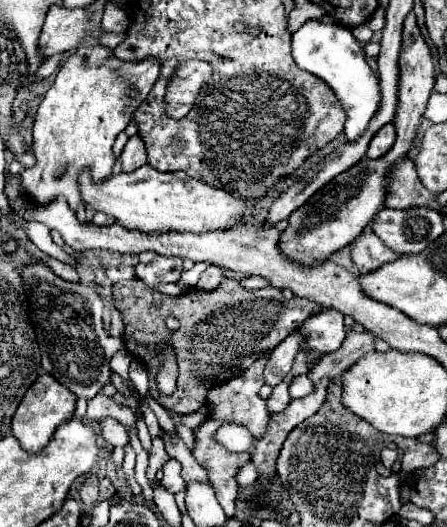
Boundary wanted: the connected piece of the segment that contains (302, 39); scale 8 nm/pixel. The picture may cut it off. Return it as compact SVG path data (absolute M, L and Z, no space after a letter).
M310 20L298 32L292 34L292 56L302 70L322 78L334 90L344 112L348 114L344 134L348 142L358 140L364 134L370 118L378 112L378 106L380 106L378 78L368 66L366 56L360 48L360 42L344 26Z

